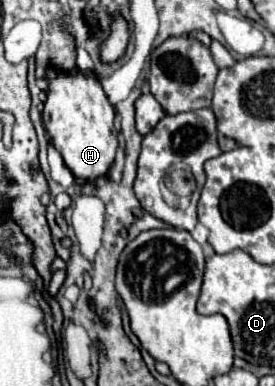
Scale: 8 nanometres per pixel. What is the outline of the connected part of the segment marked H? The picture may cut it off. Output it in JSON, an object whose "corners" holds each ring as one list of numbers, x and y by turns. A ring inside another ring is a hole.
{"corners":[[48,68,46,78,48,98,42,112,44,128,54,148,62,154,64,164,76,178,94,180,108,174,118,150,118,132,114,128,114,106,108,102,102,84,96,78,86,78,80,70,62,74,62,70]]}

